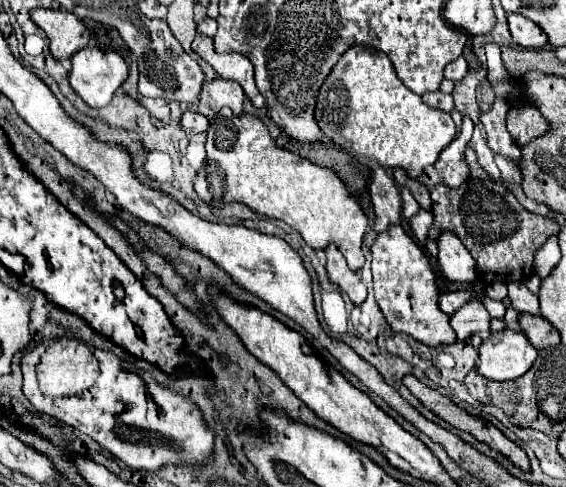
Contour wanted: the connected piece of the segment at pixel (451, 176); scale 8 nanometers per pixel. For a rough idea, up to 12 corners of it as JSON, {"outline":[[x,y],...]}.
{"outline":[[470,116],[434,166],[418,178],[428,188],[458,188],[470,178],[464,152],[472,138]]}

